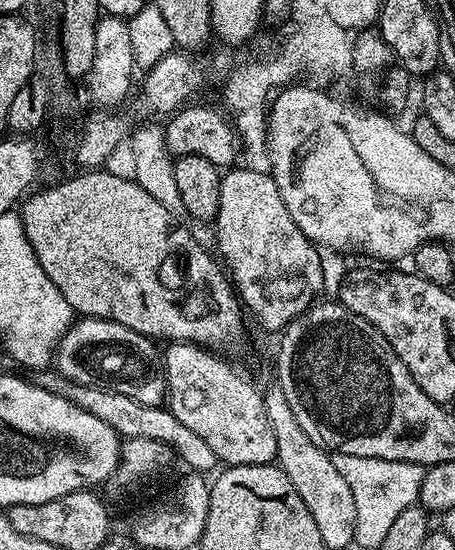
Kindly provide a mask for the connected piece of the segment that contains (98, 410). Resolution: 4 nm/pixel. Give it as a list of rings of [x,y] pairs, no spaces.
[[[54,370],[39,371],[36,382],[44,390],[60,394],[64,398],[68,398],[68,402],[88,410],[88,414],[96,414],[100,418],[100,422],[108,422],[110,426],[115,428],[119,437],[126,440],[155,440],[161,444],[167,444],[171,453],[177,459],[179,456],[190,467],[188,469],[193,470],[195,473],[210,474],[219,467],[219,458],[216,454],[212,454],[208,442],[204,442],[204,438],[200,438],[195,432],[188,430],[188,426],[184,426],[184,422],[180,422],[180,418],[176,418],[176,414],[172,414],[169,407],[148,406],[136,402],[124,394],[116,394],[112,390],[104,390],[87,384],[77,384],[64,379]]]

